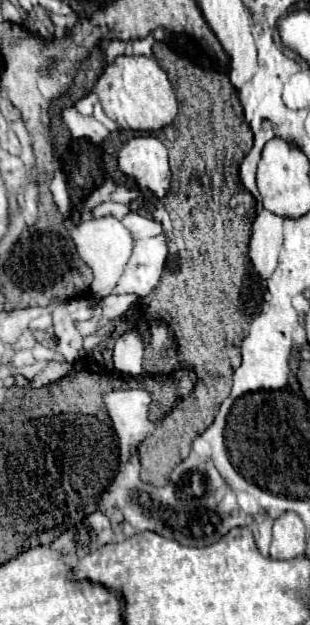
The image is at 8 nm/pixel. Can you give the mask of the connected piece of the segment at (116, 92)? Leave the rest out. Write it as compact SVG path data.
M116 57L100 75L98 97L106 115L124 129L132 131L158 131L170 125L178 113L178 101L166 71L152 57Z

